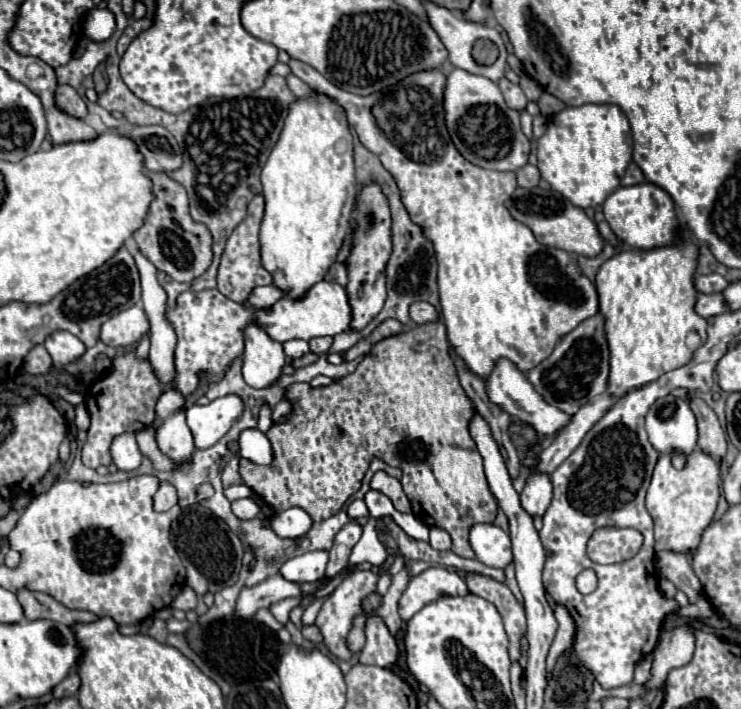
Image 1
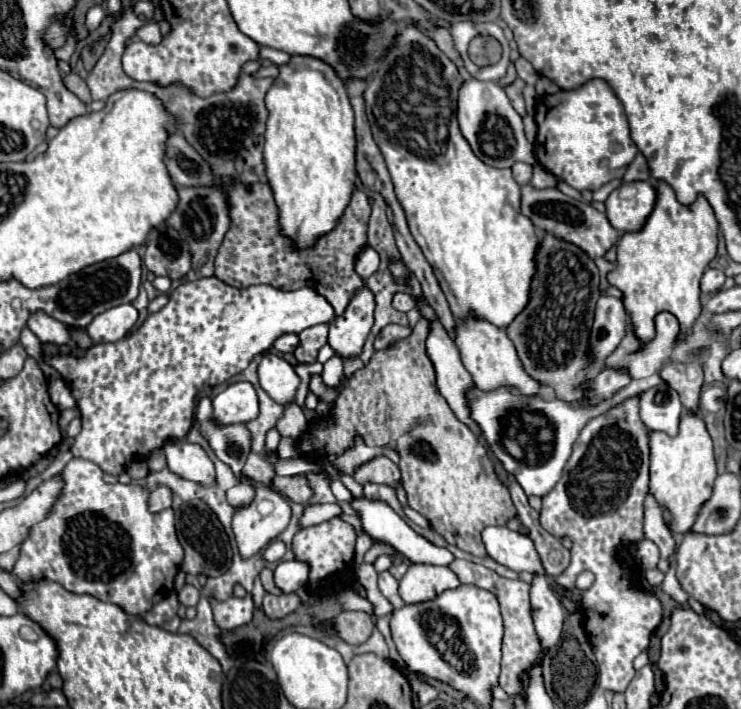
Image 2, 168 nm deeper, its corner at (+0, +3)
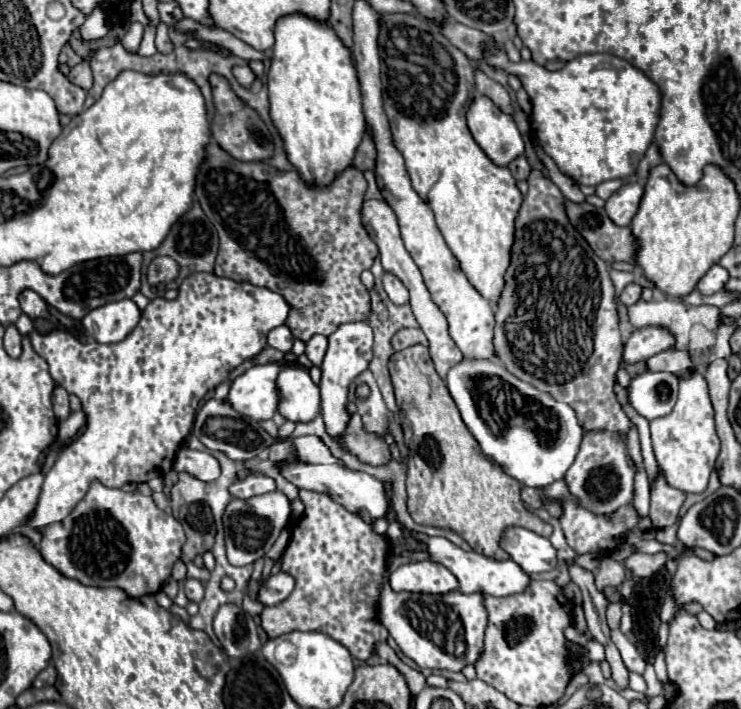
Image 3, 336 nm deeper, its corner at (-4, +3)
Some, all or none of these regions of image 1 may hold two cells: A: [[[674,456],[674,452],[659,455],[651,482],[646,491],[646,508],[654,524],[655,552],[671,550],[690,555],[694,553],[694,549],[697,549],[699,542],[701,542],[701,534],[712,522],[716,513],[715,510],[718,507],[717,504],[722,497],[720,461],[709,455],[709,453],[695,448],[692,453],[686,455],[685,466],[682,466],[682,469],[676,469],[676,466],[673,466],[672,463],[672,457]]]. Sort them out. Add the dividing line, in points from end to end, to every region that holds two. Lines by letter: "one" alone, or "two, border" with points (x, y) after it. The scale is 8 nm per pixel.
A: one

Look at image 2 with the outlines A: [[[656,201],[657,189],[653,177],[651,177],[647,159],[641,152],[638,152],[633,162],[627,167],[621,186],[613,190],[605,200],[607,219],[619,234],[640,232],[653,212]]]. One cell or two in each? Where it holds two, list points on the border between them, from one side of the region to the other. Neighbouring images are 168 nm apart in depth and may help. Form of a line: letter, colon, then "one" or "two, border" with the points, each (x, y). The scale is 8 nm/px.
A: two, border (622, 182), (636, 180), (651, 180), (653, 182)

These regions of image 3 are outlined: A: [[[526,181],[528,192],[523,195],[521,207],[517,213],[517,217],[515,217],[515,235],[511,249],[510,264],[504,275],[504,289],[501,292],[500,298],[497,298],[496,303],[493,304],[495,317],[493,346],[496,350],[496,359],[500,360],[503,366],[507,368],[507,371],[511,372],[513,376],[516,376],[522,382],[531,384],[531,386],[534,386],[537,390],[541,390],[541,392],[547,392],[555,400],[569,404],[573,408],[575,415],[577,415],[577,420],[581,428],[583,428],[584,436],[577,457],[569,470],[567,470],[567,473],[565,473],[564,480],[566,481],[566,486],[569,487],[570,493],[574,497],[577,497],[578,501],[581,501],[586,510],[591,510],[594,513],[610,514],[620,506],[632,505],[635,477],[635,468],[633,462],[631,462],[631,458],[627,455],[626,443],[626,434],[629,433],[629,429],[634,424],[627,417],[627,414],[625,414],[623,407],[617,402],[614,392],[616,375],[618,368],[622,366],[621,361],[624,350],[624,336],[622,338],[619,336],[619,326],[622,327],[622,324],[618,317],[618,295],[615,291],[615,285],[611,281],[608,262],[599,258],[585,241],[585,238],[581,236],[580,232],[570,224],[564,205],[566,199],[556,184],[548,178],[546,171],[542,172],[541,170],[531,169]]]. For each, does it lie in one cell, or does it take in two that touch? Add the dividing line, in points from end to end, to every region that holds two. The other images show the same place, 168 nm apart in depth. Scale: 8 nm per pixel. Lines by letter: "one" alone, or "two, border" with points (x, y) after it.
A: two, border (584, 433), (586, 431), (606, 429), (625, 435)

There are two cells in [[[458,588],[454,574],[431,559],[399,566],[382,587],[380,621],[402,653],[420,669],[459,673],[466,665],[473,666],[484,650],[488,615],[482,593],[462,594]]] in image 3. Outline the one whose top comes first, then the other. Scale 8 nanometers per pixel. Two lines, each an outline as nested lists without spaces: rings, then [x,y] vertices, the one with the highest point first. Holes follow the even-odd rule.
[[[434,560],[407,562],[391,572],[387,581],[394,592],[447,594],[459,588],[457,578],[448,568]]]
[[[387,582],[382,587],[379,613],[380,621],[402,653],[420,669],[459,673],[466,665],[473,666],[484,650],[488,615],[482,593],[462,594],[459,589],[440,595],[394,592]]]

